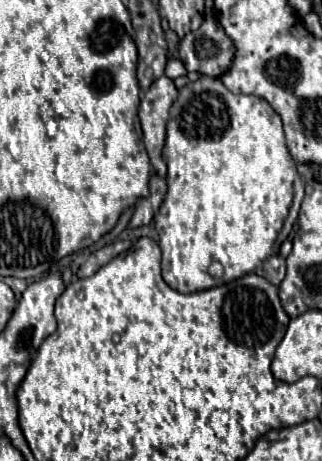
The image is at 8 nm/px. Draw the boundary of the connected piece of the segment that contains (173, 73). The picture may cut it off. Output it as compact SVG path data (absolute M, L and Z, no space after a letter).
M171 59L169 63L167 63L167 67L165 67L165 75L169 77L169 79L175 79L175 77L179 77L179 75L185 75L187 71L185 71L185 67L183 67L183 63L179 61L179 59Z

